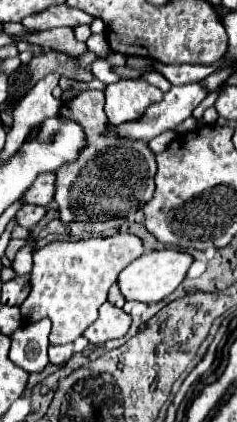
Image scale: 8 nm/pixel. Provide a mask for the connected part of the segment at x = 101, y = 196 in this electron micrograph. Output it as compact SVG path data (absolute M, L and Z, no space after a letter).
M85 89L59 109L59 117L67 117L67 121L79 121L87 133L87 149L79 153L81 157L77 157L75 163L63 165L63 169L55 171L55 201L59 205L59 219L63 223L127 217L129 213L143 209L143 205L153 197L153 177L157 173L155 153L145 141L131 141L107 133L109 119L103 111L103 105L103 91Z

